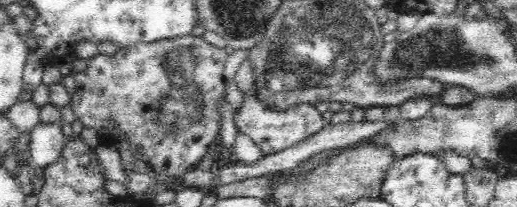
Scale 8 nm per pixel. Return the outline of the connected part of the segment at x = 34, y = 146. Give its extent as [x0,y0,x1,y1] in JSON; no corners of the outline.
[29,123,67,171]

